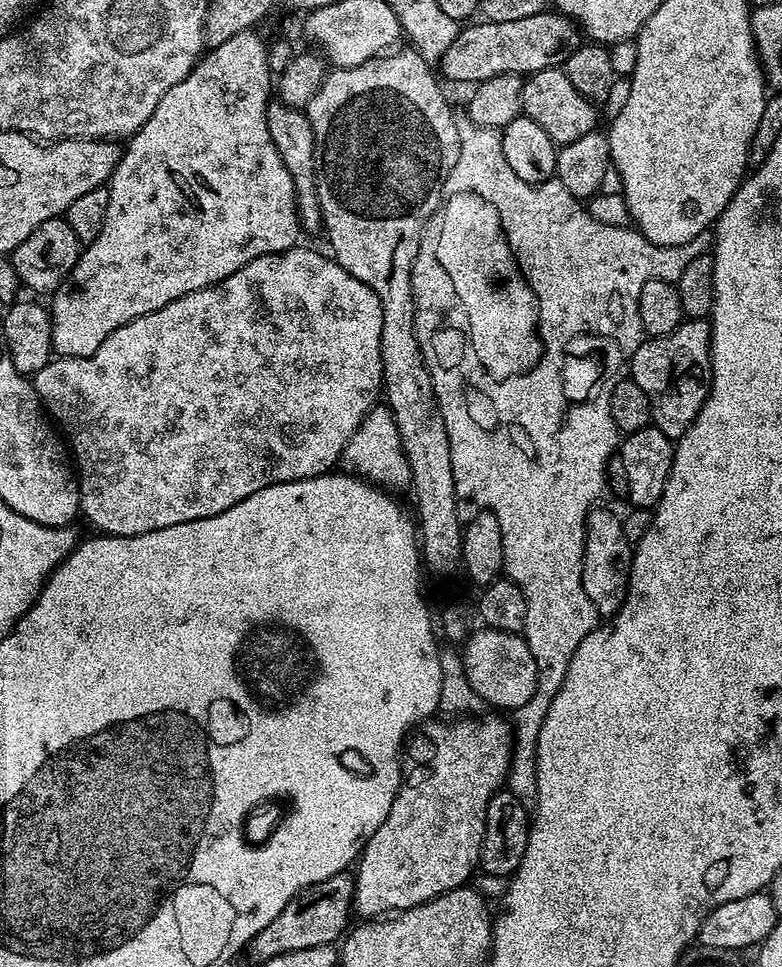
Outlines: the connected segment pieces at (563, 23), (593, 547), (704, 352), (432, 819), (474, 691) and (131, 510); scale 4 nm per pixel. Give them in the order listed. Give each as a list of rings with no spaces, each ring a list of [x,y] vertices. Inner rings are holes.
[[[555,10],[530,14],[530,18],[518,18],[515,22],[469,23],[446,46],[446,52],[438,61],[438,72],[448,80],[475,86],[486,78],[511,72],[521,78],[542,70],[563,65],[575,48],[582,43],[582,33],[573,21]],[[440,67],[440,68],[439,68]],[[444,75],[444,76],[443,76]]]
[[[593,507],[584,520],[582,590],[586,590],[586,598],[590,598],[597,617],[611,618],[616,615],[628,593],[634,544],[626,538],[621,517],[615,516],[608,508],[600,507]]]
[[[685,319],[673,332],[665,336],[653,336],[645,339],[638,346],[638,350],[632,355],[630,361],[630,379],[638,386],[642,386],[642,390],[646,390],[646,398],[650,398],[650,410],[652,411],[652,424],[658,430],[662,430],[662,434],[666,434],[668,439],[675,442],[679,440],[682,434],[686,434],[686,430],[694,422],[694,418],[698,418],[698,410],[702,410],[702,406],[708,397],[708,391],[712,385],[712,325],[707,319],[689,320]]]
[[[492,714],[496,716],[480,716],[477,720],[468,720],[472,718],[432,718],[429,719],[427,722],[419,725],[407,737],[406,740],[406,755],[403,757],[402,764],[402,779],[400,782],[400,789],[398,790],[398,794],[394,798],[394,806],[390,806],[390,814],[386,814],[386,822],[382,822],[382,826],[378,826],[378,830],[374,830],[374,834],[368,841],[366,842],[366,846],[364,847],[363,852],[360,853],[360,858],[358,863],[355,865],[354,868],[354,883],[356,889],[354,890],[354,894],[352,895],[352,907],[354,909],[355,915],[360,915],[360,918],[380,918],[383,917],[385,914],[395,914],[397,912],[404,911],[405,908],[413,908],[414,906],[418,906],[419,904],[425,904],[426,902],[430,902],[434,898],[438,898],[442,894],[446,894],[450,890],[454,890],[455,888],[462,888],[465,887],[469,883],[468,880],[472,876],[472,871],[477,871],[479,862],[480,862],[480,851],[482,850],[482,842],[484,841],[484,835],[486,834],[486,826],[484,823],[486,822],[486,810],[488,809],[488,803],[490,802],[490,798],[494,793],[501,791],[502,785],[507,781],[508,778],[508,768],[512,765],[512,749],[514,747],[514,728],[511,723],[508,724],[506,721],[503,720],[503,715],[500,714]]]
[[[477,627],[462,645],[462,674],[471,695],[477,701],[493,704],[493,709],[515,710],[526,706],[538,682],[538,658],[530,654],[530,646],[518,632],[503,632],[497,628]],[[480,699],[480,700],[479,700]]]
[[[297,246],[278,254],[254,258],[254,262],[246,262],[242,270],[234,270],[234,274],[222,278],[217,284],[194,290],[162,306],[162,310],[126,322],[126,326],[114,330],[114,334],[110,334],[94,354],[49,360],[42,370],[36,372],[34,387],[45,413],[58,425],[70,449],[78,473],[83,519],[88,519],[96,527],[93,529],[110,536],[137,536],[222,514],[222,510],[230,510],[230,506],[242,502],[242,498],[250,498],[250,494],[271,484],[305,480],[333,471],[346,442],[350,442],[360,423],[381,399],[384,383],[381,346],[382,302],[378,302],[378,294],[358,282],[358,278],[354,278],[354,274],[346,271],[331,255],[323,256],[312,248]]]

